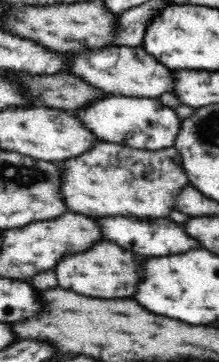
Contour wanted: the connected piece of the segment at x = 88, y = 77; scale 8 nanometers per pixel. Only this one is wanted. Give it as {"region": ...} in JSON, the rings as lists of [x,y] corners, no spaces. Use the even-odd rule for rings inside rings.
{"region":[[[143,45],[141,47],[105,47],[99,51],[85,51],[81,55],[71,53],[69,55],[73,59],[71,63],[71,71],[75,77],[87,81],[89,85],[111,93],[115,97],[147,97],[147,99],[163,99],[163,95],[175,91],[177,87],[177,79],[175,79],[175,71],[165,67],[163,63],[159,63],[153,55],[149,55]]]}

